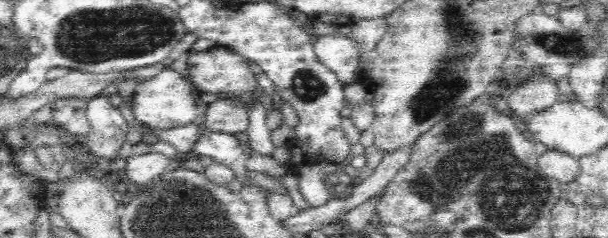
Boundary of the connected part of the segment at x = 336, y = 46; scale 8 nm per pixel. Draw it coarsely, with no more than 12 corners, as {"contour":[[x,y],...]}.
{"contour":[[345,29],[313,41],[343,87],[358,81],[357,43]]}

